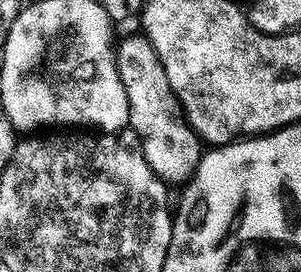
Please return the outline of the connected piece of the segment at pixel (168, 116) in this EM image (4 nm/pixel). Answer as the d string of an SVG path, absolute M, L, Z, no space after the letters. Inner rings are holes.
M144 34L129 35L116 44L117 68L119 81L123 81L123 89L127 93L129 106L129 127L139 137L143 157L155 169L155 173L166 184L184 185L195 173L203 154L203 144L198 135L189 128L171 85L167 81L167 73L163 73L163 65Z

